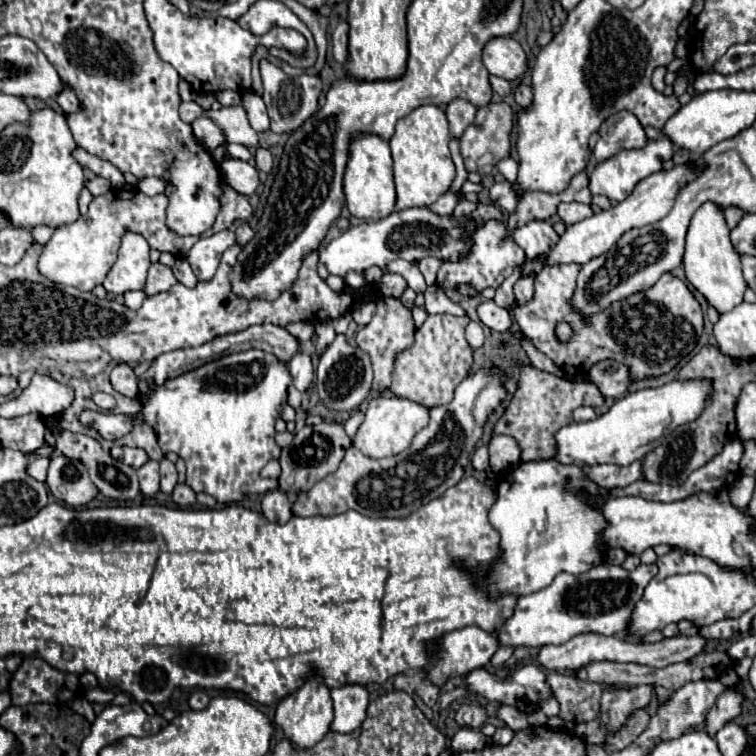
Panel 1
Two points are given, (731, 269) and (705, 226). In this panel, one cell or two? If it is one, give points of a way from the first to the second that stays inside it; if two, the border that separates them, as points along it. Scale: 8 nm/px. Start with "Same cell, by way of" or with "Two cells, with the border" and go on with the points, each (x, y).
Same cell, by way of (723, 254)

